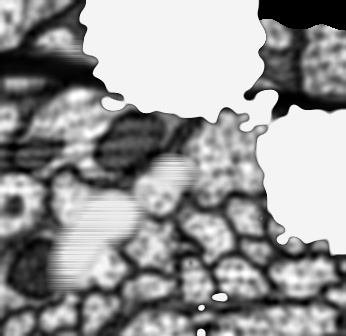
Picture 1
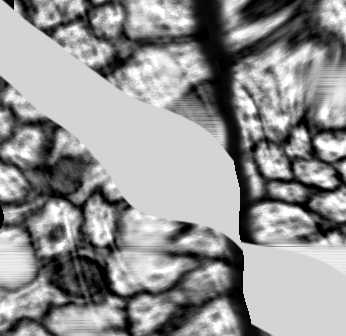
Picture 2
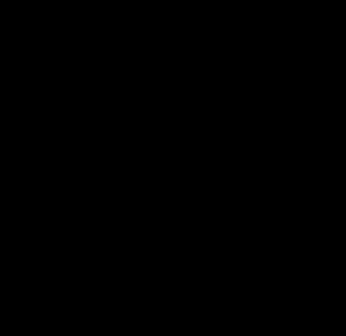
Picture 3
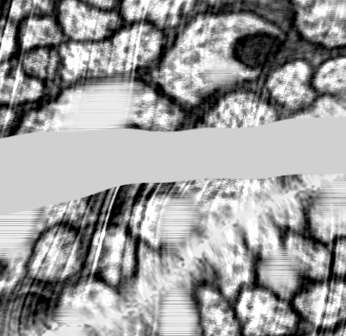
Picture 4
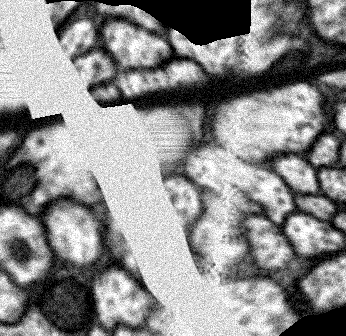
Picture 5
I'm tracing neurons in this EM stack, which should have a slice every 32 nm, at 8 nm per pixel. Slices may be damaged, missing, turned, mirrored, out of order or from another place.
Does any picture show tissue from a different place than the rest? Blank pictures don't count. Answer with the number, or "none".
none

